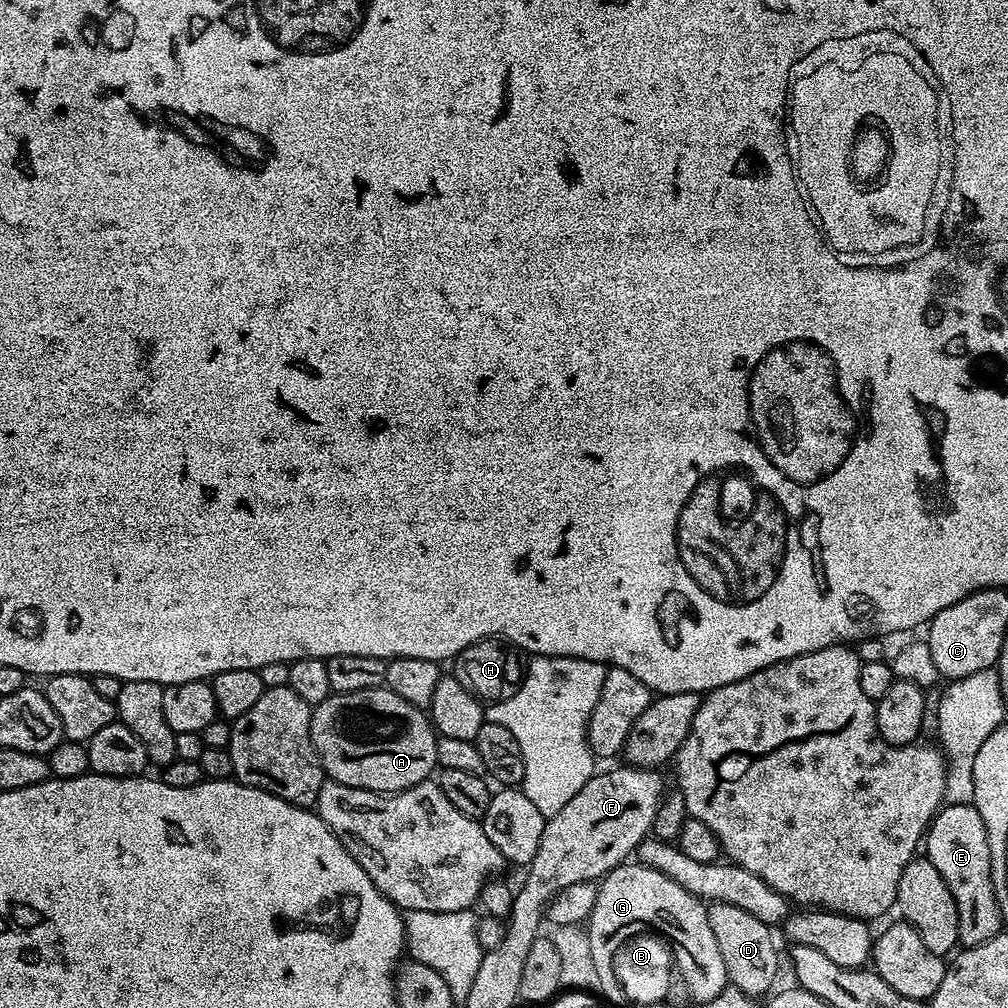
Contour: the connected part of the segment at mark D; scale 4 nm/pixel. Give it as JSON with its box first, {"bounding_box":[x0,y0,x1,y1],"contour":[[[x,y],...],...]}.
{"bounding_box":[707,902,780,998],"contour":[[[712,902],[707,905],[707,910],[710,930],[714,930],[714,938],[718,938],[718,950],[722,950],[722,959],[726,961],[730,984],[753,998],[760,998],[763,992],[771,993],[772,983],[780,972],[780,956],[776,953],[773,929],[738,906]]]}

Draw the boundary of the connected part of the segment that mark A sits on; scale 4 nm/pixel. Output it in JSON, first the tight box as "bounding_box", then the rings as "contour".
{"bounding_box":[310,686,438,794],"contour":[[[386,686],[338,692],[326,697],[321,704],[312,708],[310,734],[314,750],[318,754],[321,766],[324,767],[325,777],[351,788],[385,794],[401,792],[429,779],[438,768],[438,733],[432,727],[429,713],[425,709],[415,708],[410,702],[406,702],[406,698],[398,698],[398,694],[394,694]]]}

